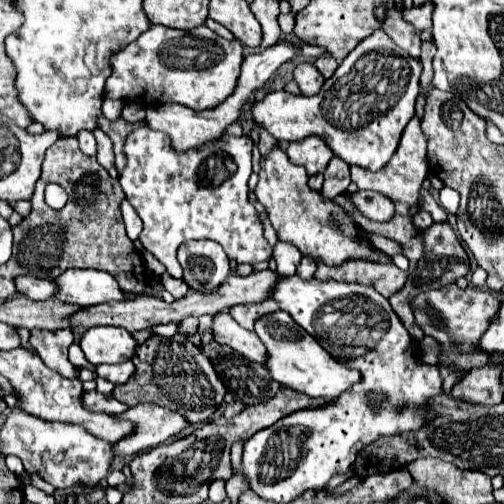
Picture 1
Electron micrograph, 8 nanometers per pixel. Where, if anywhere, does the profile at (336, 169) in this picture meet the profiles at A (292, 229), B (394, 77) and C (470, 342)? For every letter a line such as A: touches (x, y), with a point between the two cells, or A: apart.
A: touches (324, 197)
B: touches (342, 159)
C: apart

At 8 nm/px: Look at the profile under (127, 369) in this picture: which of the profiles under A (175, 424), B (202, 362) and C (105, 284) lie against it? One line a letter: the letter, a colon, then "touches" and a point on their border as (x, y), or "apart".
A: apart
B: touches (130, 376)
C: apart

